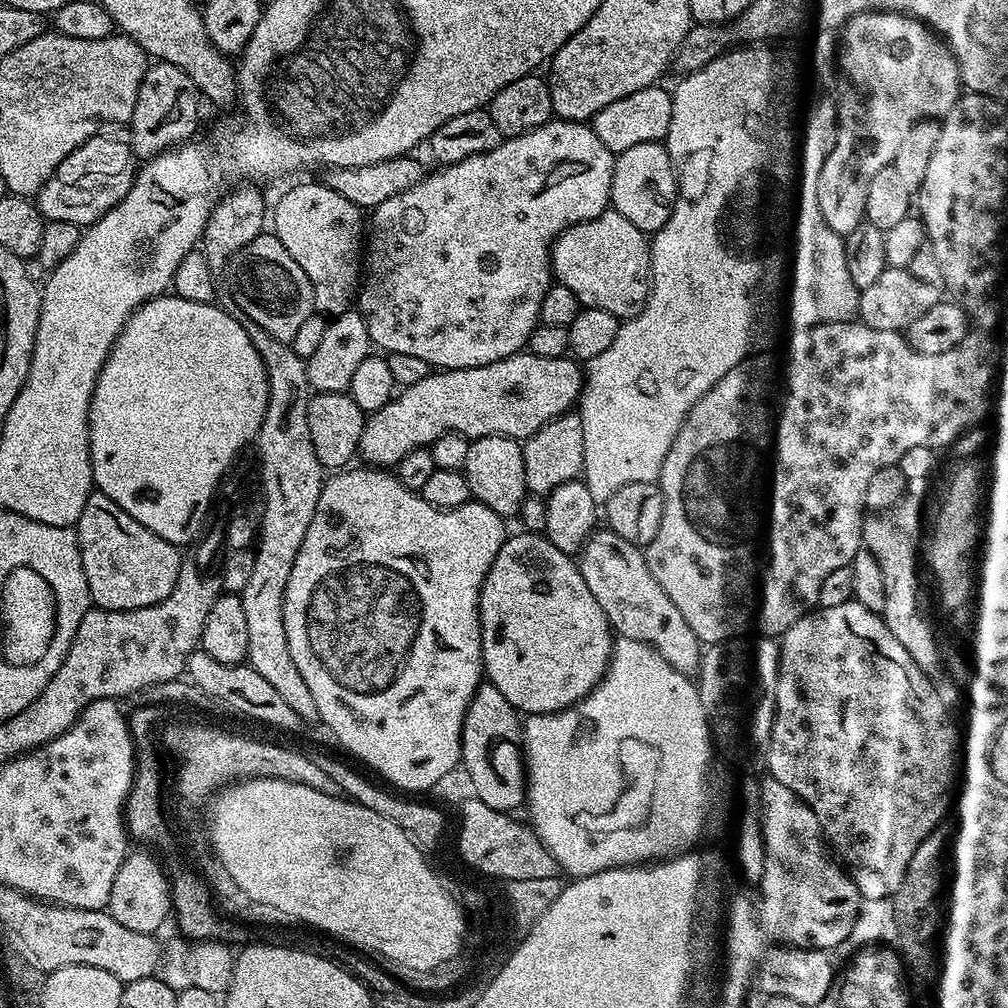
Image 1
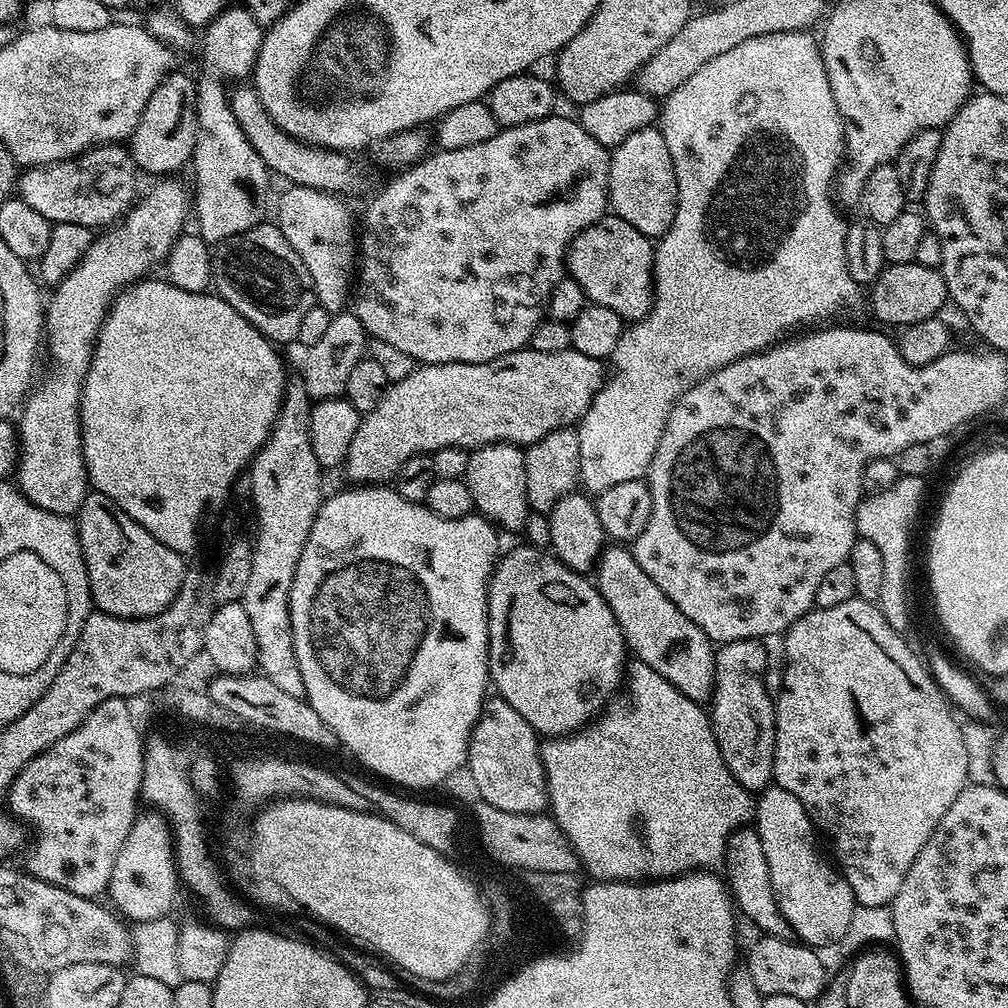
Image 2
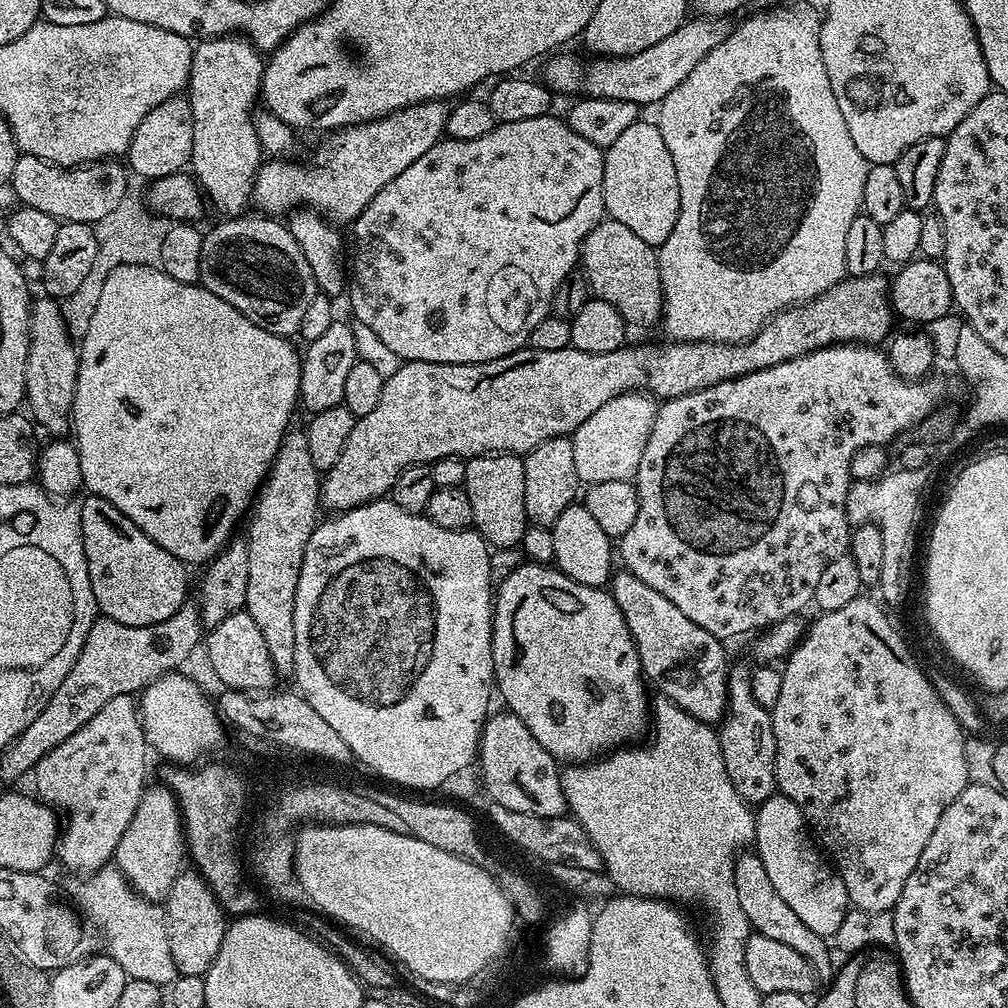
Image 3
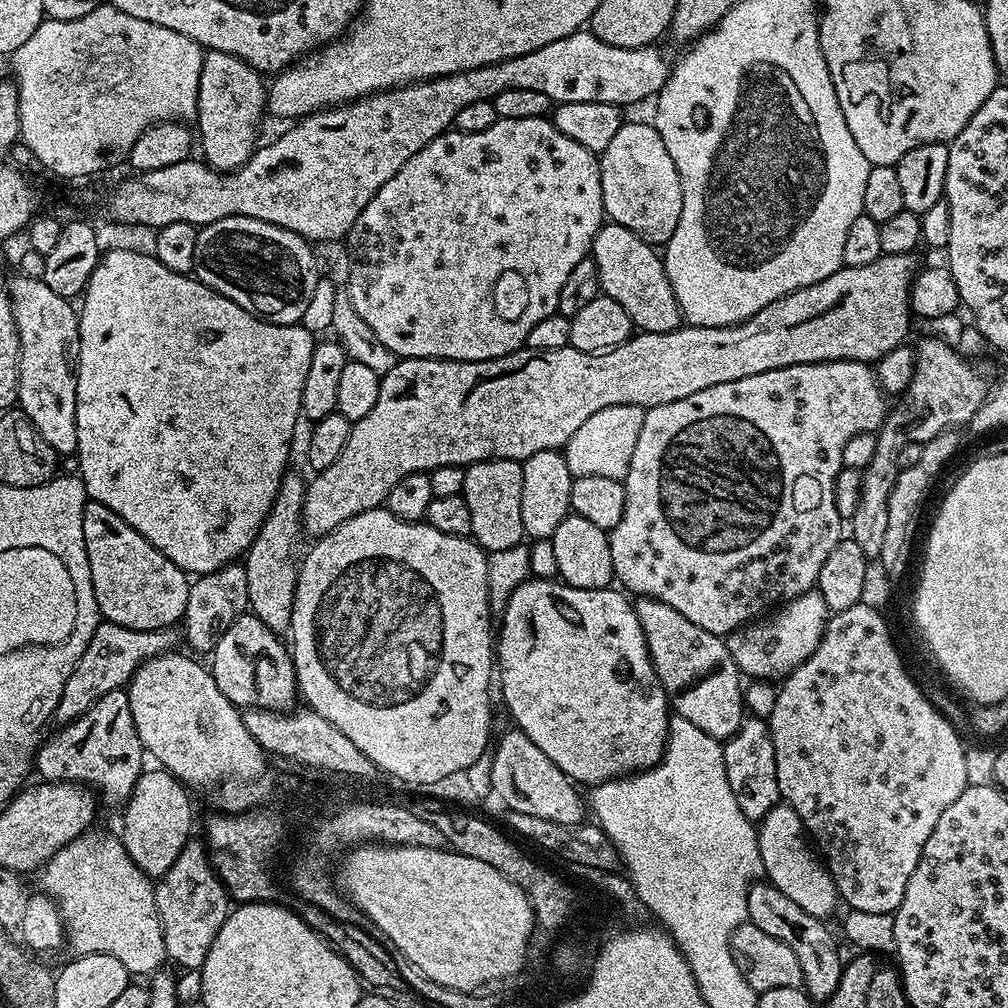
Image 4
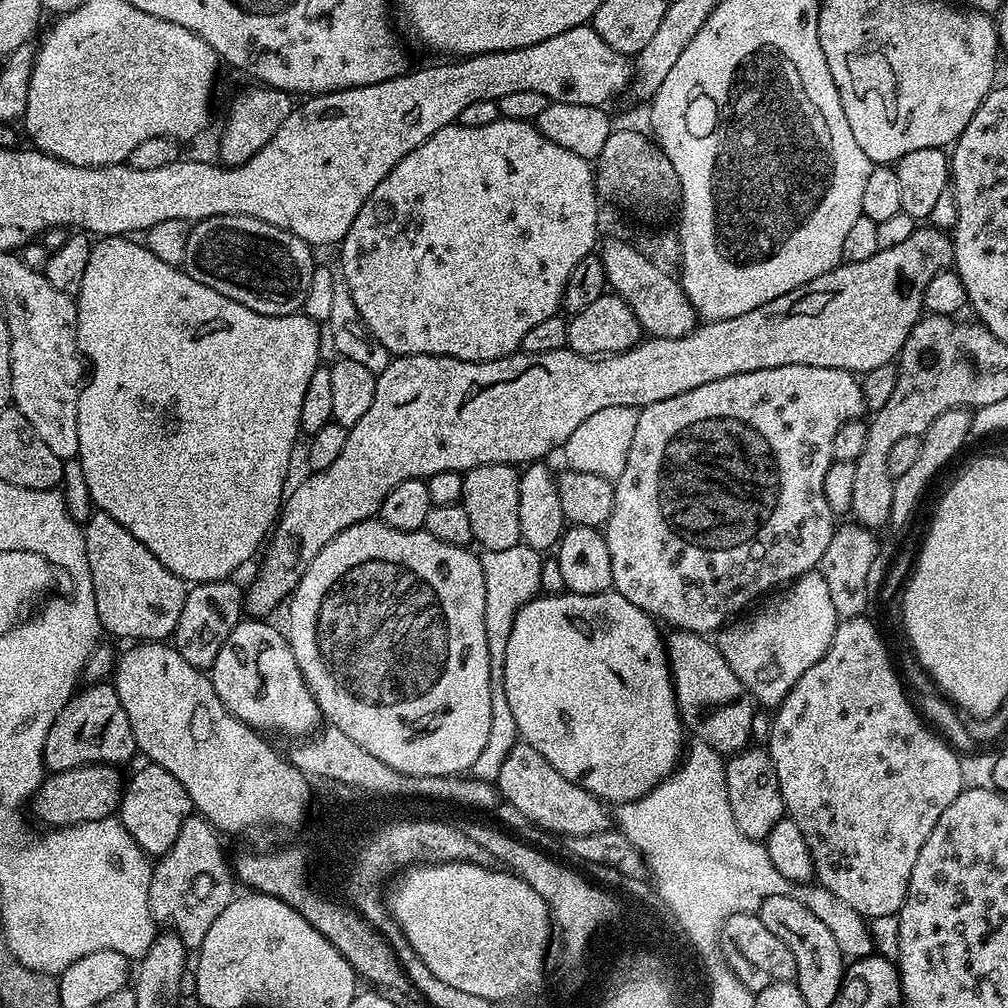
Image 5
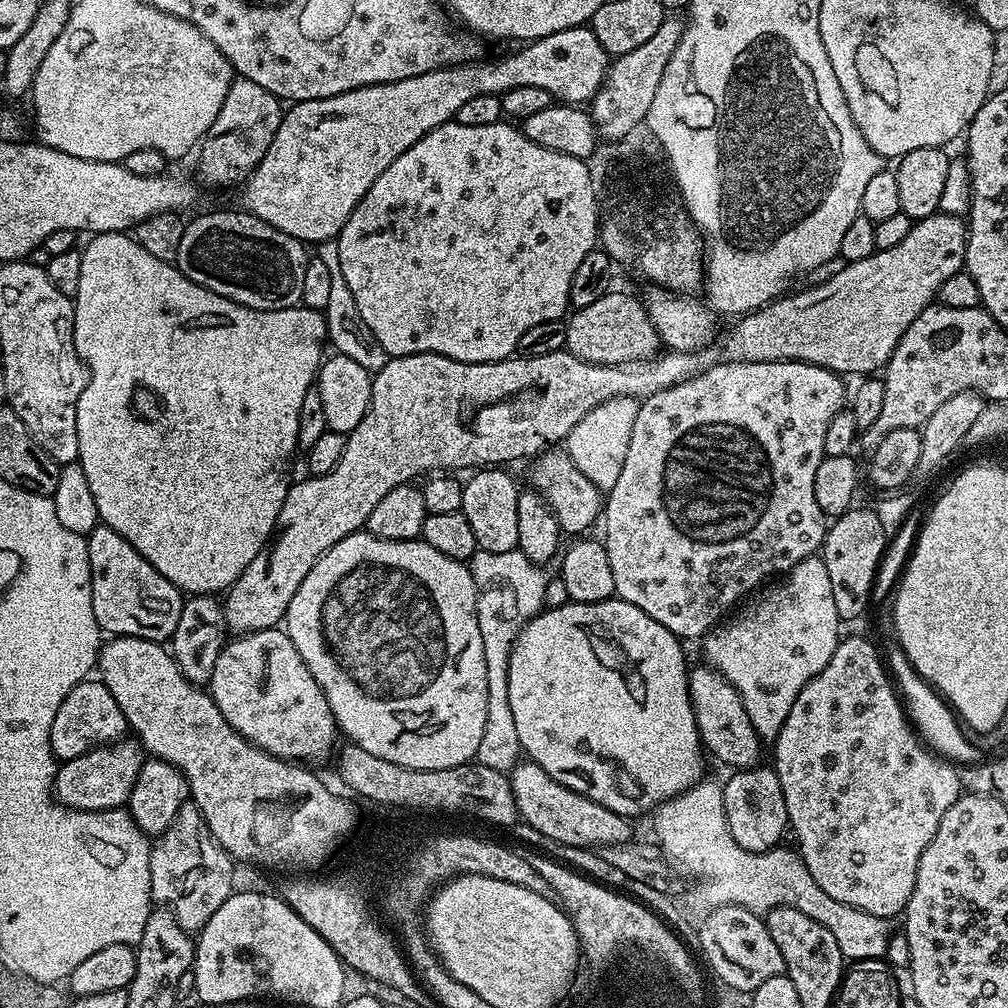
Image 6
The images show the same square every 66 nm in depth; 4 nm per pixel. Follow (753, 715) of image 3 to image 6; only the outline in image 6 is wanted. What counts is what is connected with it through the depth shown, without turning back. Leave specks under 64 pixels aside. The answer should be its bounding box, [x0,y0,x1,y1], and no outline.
[723,766,789,852]

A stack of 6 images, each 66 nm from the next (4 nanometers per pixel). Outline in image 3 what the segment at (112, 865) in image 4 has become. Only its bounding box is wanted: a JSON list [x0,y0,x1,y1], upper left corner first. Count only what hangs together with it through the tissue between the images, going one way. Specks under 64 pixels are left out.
[74,866,178,985]

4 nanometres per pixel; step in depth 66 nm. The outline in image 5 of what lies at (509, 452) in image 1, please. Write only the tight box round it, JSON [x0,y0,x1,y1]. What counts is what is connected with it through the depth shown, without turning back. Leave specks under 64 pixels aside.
[462,464,521,551]

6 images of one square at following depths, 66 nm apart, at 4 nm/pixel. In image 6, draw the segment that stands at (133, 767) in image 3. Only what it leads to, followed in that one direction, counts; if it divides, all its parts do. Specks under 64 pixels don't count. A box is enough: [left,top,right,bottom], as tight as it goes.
[50,678,129,761]

